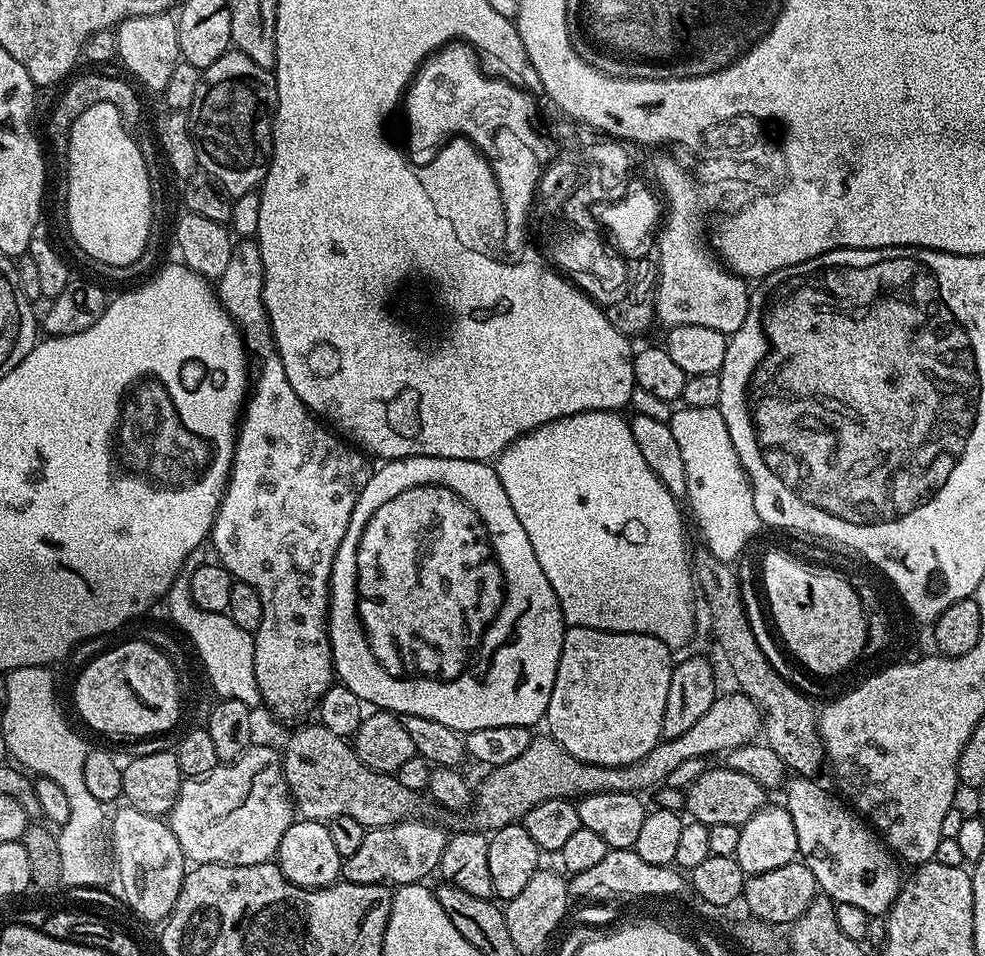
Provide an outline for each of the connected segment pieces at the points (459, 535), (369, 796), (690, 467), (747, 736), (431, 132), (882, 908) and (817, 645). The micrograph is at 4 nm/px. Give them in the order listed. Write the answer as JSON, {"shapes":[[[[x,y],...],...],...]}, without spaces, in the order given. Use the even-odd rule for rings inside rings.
{"shapes":[[[[405,456],[402,460],[390,460],[379,465],[381,468],[369,475],[366,486],[354,506],[354,514],[350,514],[350,526],[346,526],[346,538],[342,538],[342,546],[338,546],[338,554],[332,567],[332,583],[328,589],[328,641],[332,647],[332,666],[339,683],[354,690],[358,698],[368,706],[385,712],[395,712],[404,716],[421,716],[440,720],[442,726],[450,726],[457,730],[474,728],[493,728],[494,726],[522,726],[528,728],[545,719],[548,715],[550,690],[554,690],[554,678],[558,670],[558,658],[562,654],[562,638],[564,637],[564,615],[560,609],[558,598],[554,594],[554,586],[550,586],[546,574],[542,574],[542,566],[538,566],[538,558],[534,558],[534,546],[530,546],[530,538],[526,538],[526,530],[522,522],[518,522],[518,514],[514,514],[514,506],[510,506],[510,498],[506,498],[506,489],[498,478],[495,467],[482,460],[455,460],[441,456]]],[[[312,722],[305,728],[300,728],[282,747],[282,759],[284,762],[284,777],[288,783],[288,790],[292,794],[292,802],[295,811],[303,819],[327,822],[345,816],[355,818],[362,822],[365,830],[369,828],[381,828],[397,824],[400,820],[407,820],[417,815],[416,807],[422,799],[421,793],[414,790],[406,790],[402,782],[398,782],[395,774],[387,772],[375,772],[370,770],[358,758],[356,749],[345,737],[338,734],[330,734],[319,722]]],[[[680,406],[680,409],[670,417],[670,425],[678,446],[682,450],[682,459],[685,463],[686,482],[688,483],[687,503],[692,503],[696,511],[696,524],[704,535],[707,551],[723,558],[728,562],[736,559],[744,552],[744,547],[762,531],[758,518],[758,510],[754,510],[754,494],[752,484],[748,481],[746,470],[734,450],[734,442],[730,442],[730,430],[726,430],[726,422],[722,418],[719,407],[690,408]]],[[[732,690],[729,696],[717,695],[716,701],[686,730],[686,734],[661,739],[659,744],[638,762],[630,762],[626,766],[598,766],[590,762],[582,762],[574,758],[574,754],[560,745],[557,740],[547,734],[537,735],[526,746],[523,754],[518,754],[514,762],[506,762],[502,766],[491,769],[488,777],[477,787],[470,805],[472,812],[471,827],[476,830],[495,830],[515,824],[530,810],[530,806],[538,806],[538,802],[546,802],[550,798],[572,800],[590,794],[602,792],[634,792],[643,793],[643,788],[655,790],[667,781],[668,775],[687,759],[708,758],[711,752],[727,754],[740,744],[747,744],[757,739],[762,728],[762,713],[743,692]]],[[[449,42],[437,48],[412,78],[406,94],[406,122],[408,123],[408,159],[413,165],[429,164],[441,148],[453,138],[470,141],[478,151],[486,148],[490,134],[500,132],[500,126],[514,126],[522,140],[538,134],[542,144],[550,144],[549,137],[536,123],[536,108],[527,91],[495,75],[487,76],[480,69],[481,57],[467,42]]],[[[792,774],[782,788],[788,795],[786,807],[794,818],[794,831],[798,833],[799,859],[813,874],[817,889],[829,900],[858,906],[858,910],[869,916],[887,913],[902,883],[897,857],[843,799],[835,800],[816,782],[813,777]]],[[[768,552],[764,556],[764,592],[785,646],[810,671],[820,676],[840,672],[863,653],[866,611],[859,602],[857,589],[838,573],[816,564],[803,564],[784,552]]]]}

